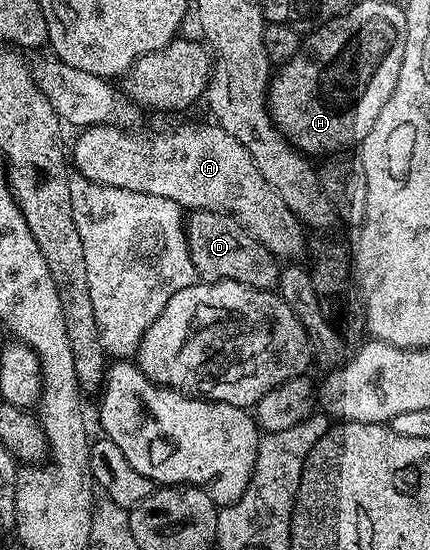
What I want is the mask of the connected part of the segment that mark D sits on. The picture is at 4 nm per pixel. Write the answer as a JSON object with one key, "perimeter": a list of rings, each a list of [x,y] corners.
{"perimeter":[[[194,210],[185,224],[185,236],[198,280],[214,283],[220,279],[230,279],[248,287],[258,287],[260,291],[276,288],[279,274],[277,256],[255,241],[255,237],[247,234],[244,227],[231,216],[218,210]]]}

